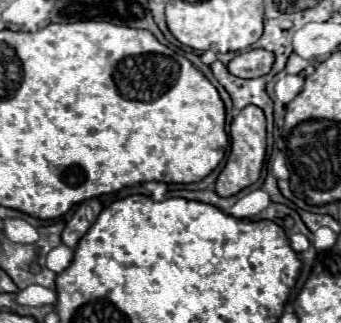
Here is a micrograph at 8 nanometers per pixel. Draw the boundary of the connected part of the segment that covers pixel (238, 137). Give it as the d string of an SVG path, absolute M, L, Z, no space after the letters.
M247 105L241 109L241 113L231 123L231 153L227 159L225 169L221 171L217 179L217 195L219 197L231 197L245 187L253 185L261 177L261 169L265 163L265 115L259 107Z

